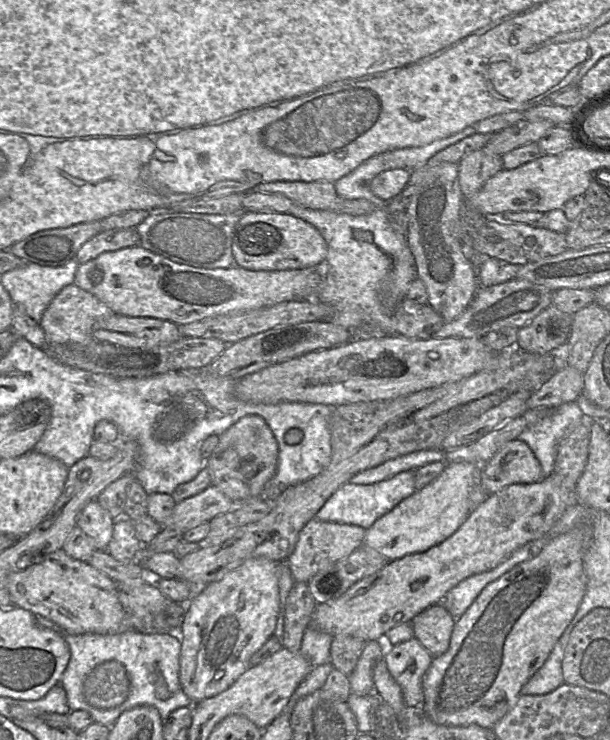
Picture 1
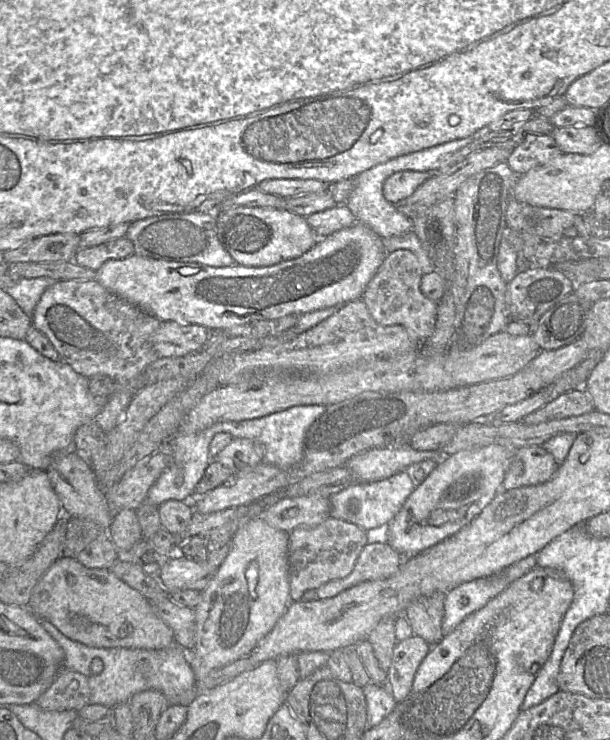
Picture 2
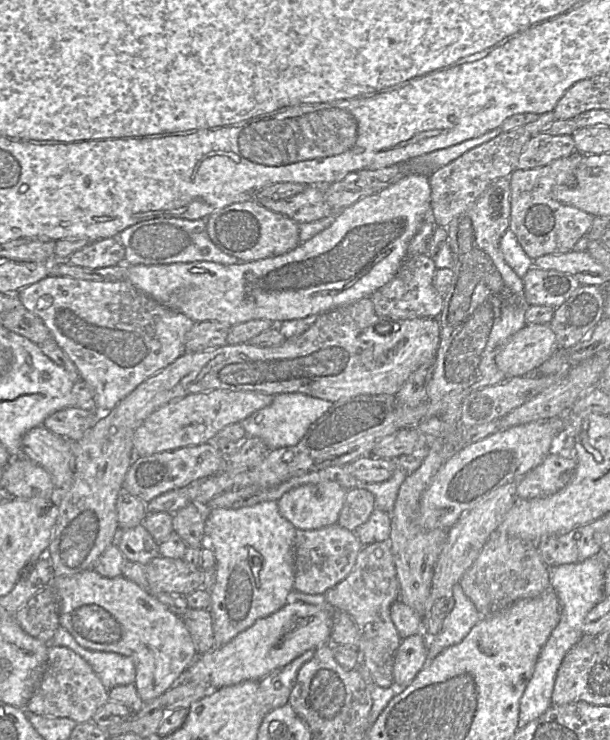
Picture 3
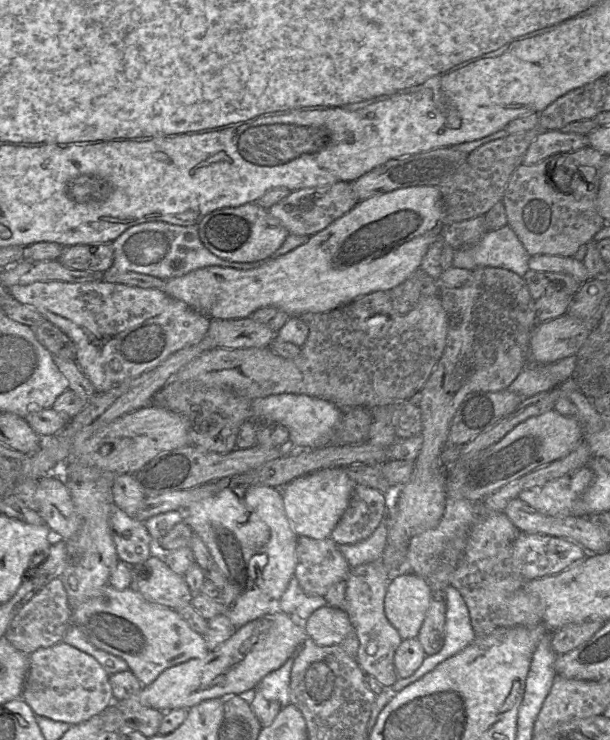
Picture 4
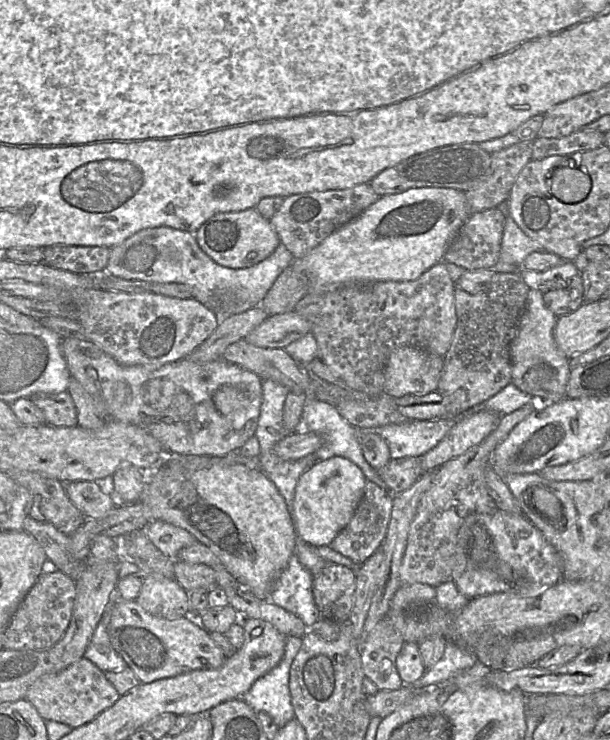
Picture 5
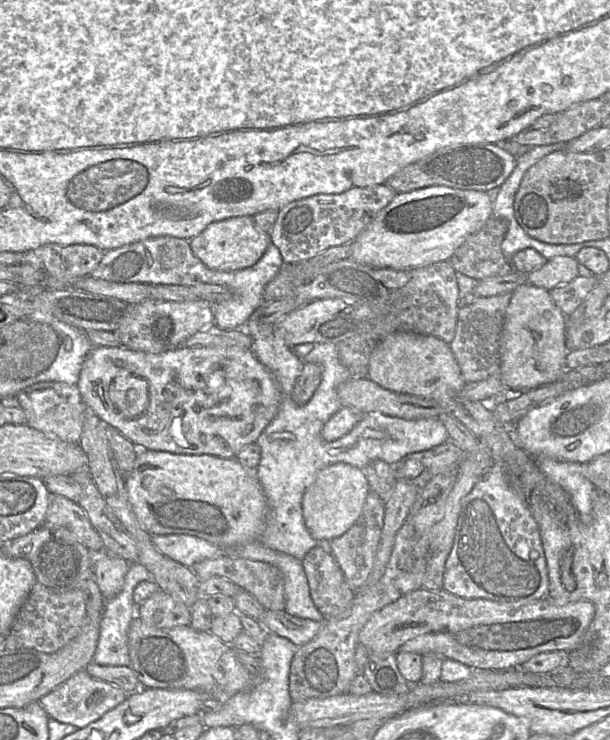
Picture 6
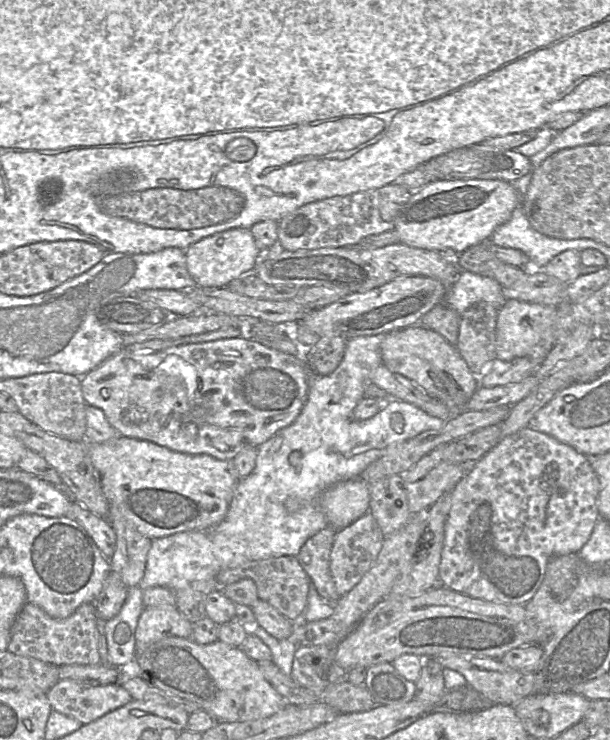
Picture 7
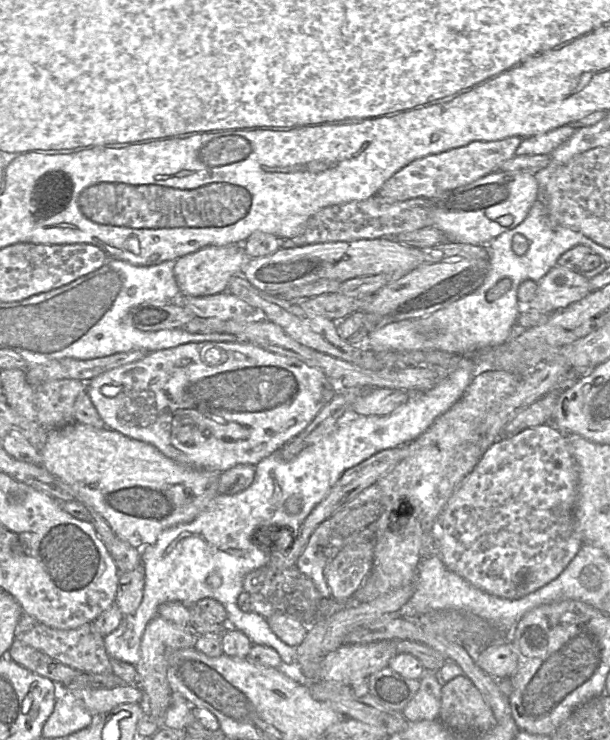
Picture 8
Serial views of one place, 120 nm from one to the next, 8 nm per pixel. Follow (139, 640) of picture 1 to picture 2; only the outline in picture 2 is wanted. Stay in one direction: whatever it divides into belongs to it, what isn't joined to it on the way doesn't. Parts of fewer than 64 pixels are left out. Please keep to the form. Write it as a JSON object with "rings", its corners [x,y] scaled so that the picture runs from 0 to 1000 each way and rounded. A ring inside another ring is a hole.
{"rings":[[[77,836],[64,838],[102,876],[103,901],[143,915],[148,928],[146,951],[166,951],[184,958],[190,953],[210,950],[220,938],[239,932],[264,935],[280,953],[310,954],[323,942],[321,918],[308,897],[307,880],[292,872],[262,878],[146,874],[107,859]],[[157,889],[169,895],[169,905],[162,911],[152,911],[148,905],[148,897]]]}

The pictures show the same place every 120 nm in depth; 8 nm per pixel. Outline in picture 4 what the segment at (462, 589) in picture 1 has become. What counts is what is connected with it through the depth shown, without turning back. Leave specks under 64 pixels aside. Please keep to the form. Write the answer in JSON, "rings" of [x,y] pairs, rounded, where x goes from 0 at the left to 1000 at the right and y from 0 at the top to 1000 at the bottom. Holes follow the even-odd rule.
{"rings":[[[736,791],[728,800],[731,818],[730,866],[725,877],[705,886],[698,886],[692,899],[669,916],[652,916],[641,928],[646,935],[656,935],[677,924],[697,911],[710,905],[728,892],[751,884],[779,864],[767,820],[756,801]]]}

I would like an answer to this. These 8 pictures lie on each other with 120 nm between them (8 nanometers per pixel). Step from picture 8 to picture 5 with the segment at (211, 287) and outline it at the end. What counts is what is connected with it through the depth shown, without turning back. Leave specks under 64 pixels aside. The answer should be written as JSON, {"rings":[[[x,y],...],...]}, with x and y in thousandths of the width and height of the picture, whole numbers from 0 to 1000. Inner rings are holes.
{"rings":[[[418,281],[356,288],[331,303],[318,319],[339,346],[359,358],[377,362],[415,359],[443,346],[459,330],[443,297],[434,296]]]}

